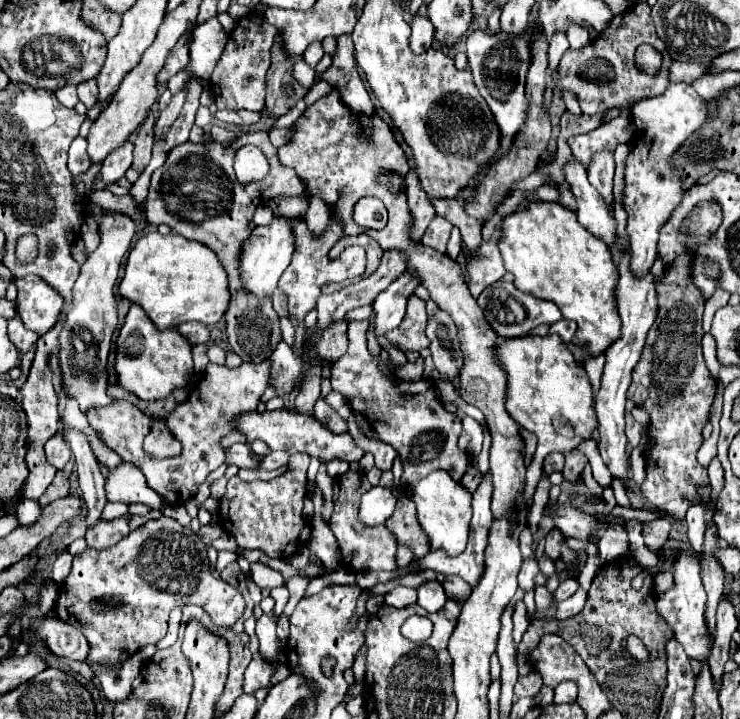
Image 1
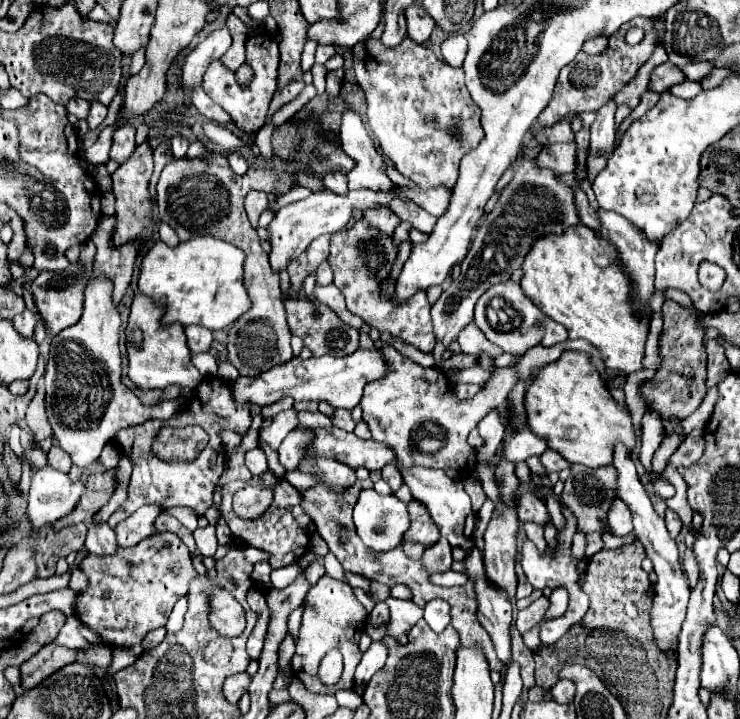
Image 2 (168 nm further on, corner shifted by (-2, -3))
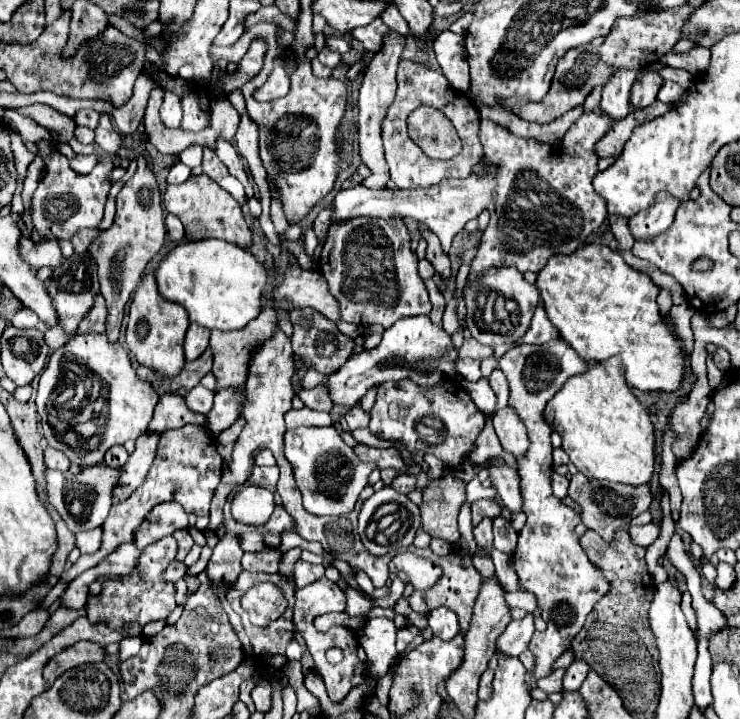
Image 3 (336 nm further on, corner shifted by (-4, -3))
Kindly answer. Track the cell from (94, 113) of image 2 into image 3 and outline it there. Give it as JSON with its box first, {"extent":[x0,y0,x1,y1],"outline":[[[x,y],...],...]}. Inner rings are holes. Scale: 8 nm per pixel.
{"extent":[96,115,122,153],"outline":[[[100,115],[100,125],[96,129],[96,145],[106,153],[116,153],[120,149],[122,135],[112,127],[108,115]]]}

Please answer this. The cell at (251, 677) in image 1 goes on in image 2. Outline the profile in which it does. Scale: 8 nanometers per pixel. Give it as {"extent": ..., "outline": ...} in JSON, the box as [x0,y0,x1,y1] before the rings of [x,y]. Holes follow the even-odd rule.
{"extent":[224,671,252,703],"outline":[[[246,671],[244,673],[238,673],[238,675],[232,675],[224,683],[224,695],[228,697],[230,703],[238,703],[240,697],[248,691],[248,685],[250,683],[252,683],[252,677]]]}

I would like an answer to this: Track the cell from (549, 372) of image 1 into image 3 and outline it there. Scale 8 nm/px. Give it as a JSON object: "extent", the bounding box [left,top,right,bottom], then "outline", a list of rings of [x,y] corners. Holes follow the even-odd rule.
{"extent":[546,357,656,487],"outline":[[[618,357],[608,359],[606,363],[594,363],[588,367],[586,375],[574,375],[574,379],[568,379],[566,387],[562,387],[562,391],[558,391],[558,395],[554,395],[554,399],[546,405],[546,421],[562,435],[562,449],[568,453],[576,469],[588,479],[606,479],[632,487],[644,485],[652,479],[656,463],[654,425],[646,409],[632,393],[624,377],[624,365]]]}

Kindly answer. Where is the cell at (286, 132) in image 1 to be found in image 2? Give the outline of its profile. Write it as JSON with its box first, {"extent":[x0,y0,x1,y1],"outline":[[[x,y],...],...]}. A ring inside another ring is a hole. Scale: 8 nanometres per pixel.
{"extent":[312,65,326,95],"outline":[[[314,65],[312,67],[312,77],[314,77],[314,87],[316,87],[316,93],[318,95],[324,95],[324,89],[326,89],[326,67],[324,65]]]}

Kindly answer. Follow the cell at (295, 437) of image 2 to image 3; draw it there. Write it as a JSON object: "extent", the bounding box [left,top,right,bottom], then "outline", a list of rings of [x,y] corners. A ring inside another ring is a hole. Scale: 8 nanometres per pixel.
{"extent":[284,425,378,515],"outline":[[[328,425],[328,427],[296,427],[296,429],[288,429],[286,437],[284,437],[284,447],[286,447],[286,459],[292,465],[294,471],[294,481],[296,487],[302,493],[302,503],[304,509],[312,515],[344,515],[350,513],[356,505],[358,495],[362,493],[362,489],[368,485],[368,477],[374,469],[378,469],[376,463],[364,463],[364,461],[356,461],[358,457],[354,455],[352,447],[348,447],[342,437],[338,435],[338,431]],[[332,455],[344,455],[348,459],[348,463],[354,465],[354,471],[350,477],[342,479],[342,477],[324,477],[322,473],[318,473],[318,465],[322,459],[332,457]]]}

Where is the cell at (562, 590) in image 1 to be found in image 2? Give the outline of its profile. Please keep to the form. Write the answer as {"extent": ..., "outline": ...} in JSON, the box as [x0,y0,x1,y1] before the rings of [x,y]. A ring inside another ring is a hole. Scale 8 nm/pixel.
{"extent":[516,595,550,633],"outline":[[[542,595],[530,607],[518,611],[518,615],[516,615],[516,627],[518,627],[518,631],[526,633],[528,629],[532,629],[544,617],[544,613],[548,611],[548,607],[550,607],[550,599]]]}

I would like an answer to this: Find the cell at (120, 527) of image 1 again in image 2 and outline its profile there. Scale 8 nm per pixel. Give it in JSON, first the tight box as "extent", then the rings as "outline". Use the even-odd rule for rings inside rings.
{"extent":[114,505,160,547],"outline":[[[146,505],[140,507],[134,515],[124,519],[120,525],[114,527],[118,547],[134,547],[142,539],[154,533],[154,519],[160,515],[160,507]]]}

